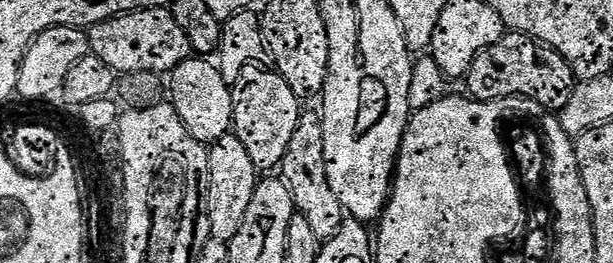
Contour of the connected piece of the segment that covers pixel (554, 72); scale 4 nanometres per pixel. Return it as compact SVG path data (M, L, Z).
M508 31L496 44L486 48L473 62L465 77L465 88L474 99L484 102L498 102L500 100L511 100L515 96L524 96L535 104L540 104L543 110L563 109L577 85L575 71L569 66L567 59L560 52L555 52L538 40L530 36L522 36L520 32Z

